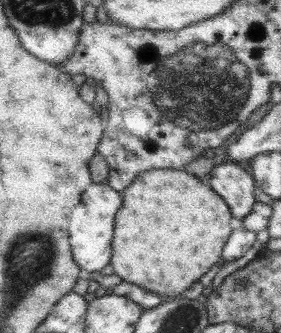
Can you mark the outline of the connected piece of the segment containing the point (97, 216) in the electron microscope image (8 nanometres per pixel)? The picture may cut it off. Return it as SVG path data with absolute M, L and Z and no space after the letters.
M91 183L81 196L81 202L75 206L75 212L69 222L69 244L77 266L87 272L100 272L111 260L111 240L113 240L115 215L121 208L123 199L120 192L108 183Z

